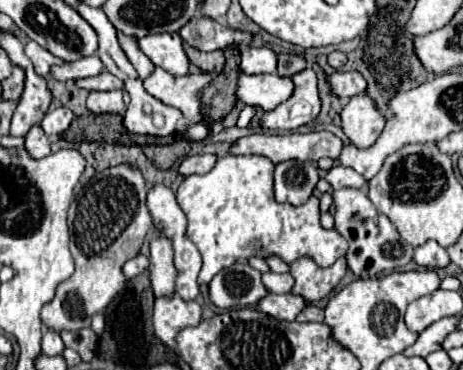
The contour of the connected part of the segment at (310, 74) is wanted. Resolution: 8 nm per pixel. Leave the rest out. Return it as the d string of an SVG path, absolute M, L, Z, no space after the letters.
M311 67L295 73L291 77L295 83L295 93L291 99L281 103L277 109L267 111L263 115L263 127L273 131L295 131L303 125L309 125L321 109L321 101L317 95L317 75Z

